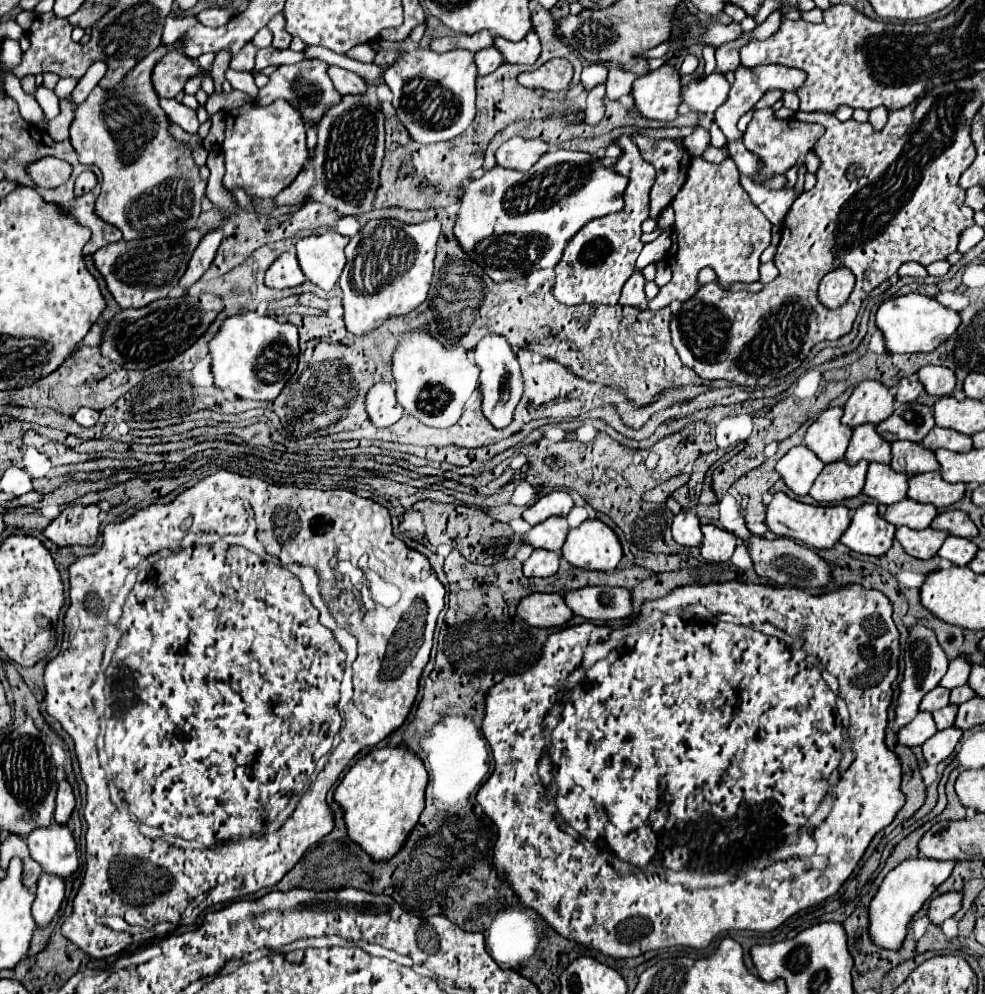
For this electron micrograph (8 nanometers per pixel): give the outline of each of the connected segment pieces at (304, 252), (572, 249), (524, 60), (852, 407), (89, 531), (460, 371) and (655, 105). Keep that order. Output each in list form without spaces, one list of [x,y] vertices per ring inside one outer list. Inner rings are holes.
[[[336,232],[300,238],[296,242],[296,252],[304,276],[318,288],[330,292],[344,270],[344,248],[348,242],[346,236]]]
[[[620,136],[616,140],[616,144],[622,148],[622,156],[614,164],[614,172],[628,178],[628,186],[624,190],[626,204],[624,204],[622,212],[598,218],[598,222],[596,222],[596,224],[600,224],[598,236],[588,236],[588,242],[586,242],[586,238],[584,238],[584,242],[580,242],[580,256],[576,254],[576,248],[578,248],[576,236],[568,242],[568,246],[562,254],[562,260],[554,268],[554,286],[552,286],[554,298],[562,304],[590,302],[590,304],[614,306],[620,298],[624,282],[632,276],[636,258],[644,246],[640,242],[640,236],[642,236],[640,226],[648,218],[648,202],[650,202],[650,190],[656,180],[656,170],[652,164],[648,164],[638,154],[638,148],[630,140],[630,136]],[[582,250],[584,250],[584,256],[582,256]],[[586,250],[588,250],[588,254],[590,252],[592,254],[586,256]]]
[[[530,32],[522,42],[506,42],[502,38],[496,38],[494,40],[494,46],[502,52],[504,60],[508,64],[534,64],[540,56],[540,42],[538,42],[538,36],[534,32]]]
[[[860,382],[844,406],[842,424],[856,428],[860,424],[880,424],[894,412],[894,394],[882,382]]]
[[[72,506],[66,508],[46,530],[44,536],[56,546],[94,546],[100,536],[100,508]]]
[[[408,332],[400,338],[394,352],[392,374],[400,406],[432,428],[450,428],[456,424],[466,400],[478,390],[478,366],[470,360],[468,352],[462,346],[446,350],[428,332]]]
[[[664,64],[646,76],[640,76],[634,86],[634,108],[652,120],[674,120],[680,106],[680,74],[674,66]]]

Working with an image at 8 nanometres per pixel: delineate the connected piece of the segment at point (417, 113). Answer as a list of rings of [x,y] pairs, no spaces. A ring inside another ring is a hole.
[[[421,24],[412,30],[412,34],[404,42],[384,42],[380,40],[380,48],[384,50],[402,50],[398,62],[394,62],[384,80],[394,94],[394,108],[398,112],[400,122],[408,130],[410,138],[418,144],[434,144],[446,142],[462,134],[476,116],[476,78],[478,68],[474,62],[474,54],[468,50],[450,50],[450,52],[434,52],[422,50],[418,46],[426,30]]]

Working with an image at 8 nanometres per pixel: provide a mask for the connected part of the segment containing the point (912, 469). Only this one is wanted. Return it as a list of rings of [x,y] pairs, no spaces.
[[[892,442],[890,468],[894,472],[902,472],[902,474],[914,476],[914,474],[938,470],[938,462],[934,458],[934,452],[926,450],[922,444]]]

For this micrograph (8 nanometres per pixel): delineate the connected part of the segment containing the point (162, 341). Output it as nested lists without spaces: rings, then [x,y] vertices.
[[[200,294],[196,298],[182,296],[176,300],[166,298],[138,310],[122,310],[108,324],[100,350],[106,358],[110,358],[114,364],[120,364],[124,370],[146,370],[188,350],[208,330],[208,326],[222,310],[224,302],[216,294]]]

